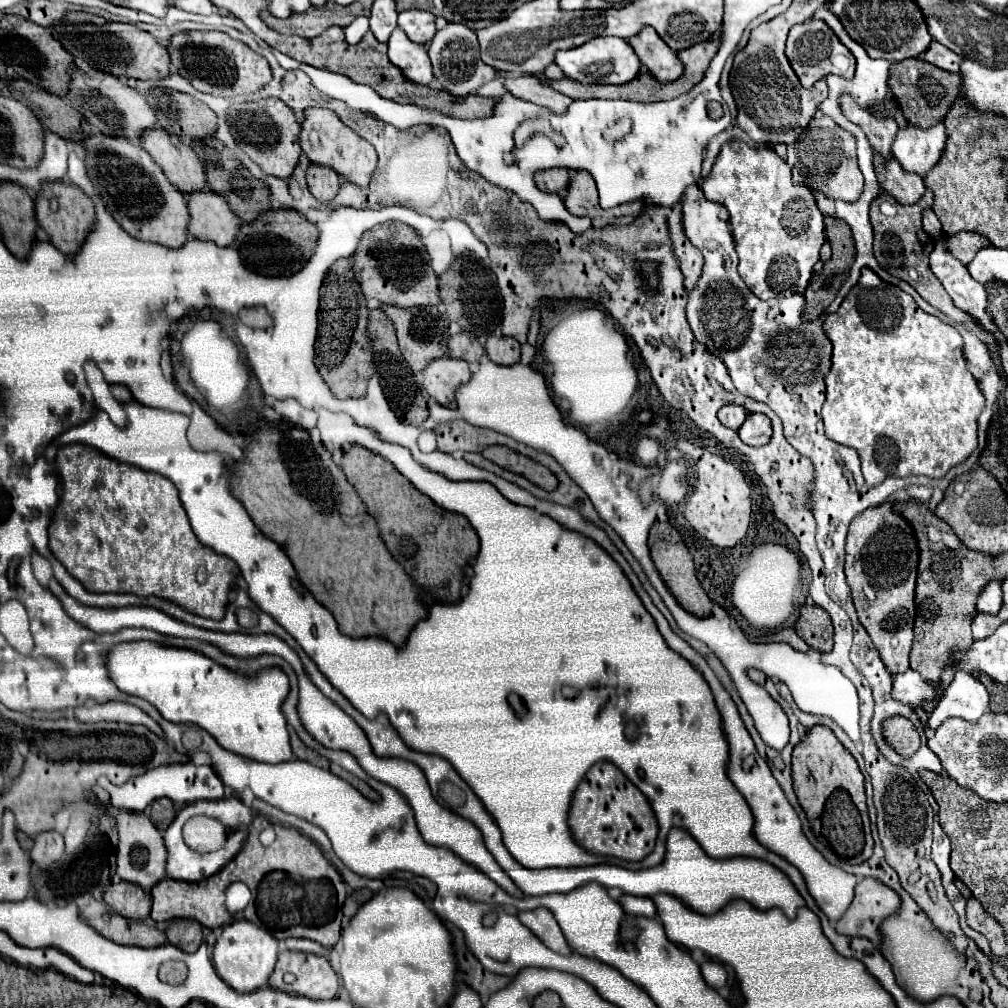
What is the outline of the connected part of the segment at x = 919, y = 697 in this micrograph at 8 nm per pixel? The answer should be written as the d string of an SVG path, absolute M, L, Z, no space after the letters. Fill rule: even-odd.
M907 670L905 674L895 676L891 696L909 706L923 706L925 700L931 700L931 696L933 696L931 690L933 690L933 686L927 680L923 680L917 672Z

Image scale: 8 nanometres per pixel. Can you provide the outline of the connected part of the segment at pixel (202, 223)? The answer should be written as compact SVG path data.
M211 190L187 194L189 204L189 236L229 246L237 234L239 218L229 210L227 200Z

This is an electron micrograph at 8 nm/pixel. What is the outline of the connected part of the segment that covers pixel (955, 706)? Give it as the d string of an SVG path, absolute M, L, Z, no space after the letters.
M957 670L955 678L947 686L943 698L933 710L927 726L931 730L939 728L939 724L951 716L959 716L965 720L979 720L989 710L989 694L979 678L969 672Z

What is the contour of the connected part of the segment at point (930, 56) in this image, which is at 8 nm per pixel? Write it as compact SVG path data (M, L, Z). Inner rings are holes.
M931 42L929 50L925 54L921 54L923 60L927 60L929 64L935 64L947 72L959 72L959 64L961 64L961 56L955 54L953 50L945 48L939 42Z

